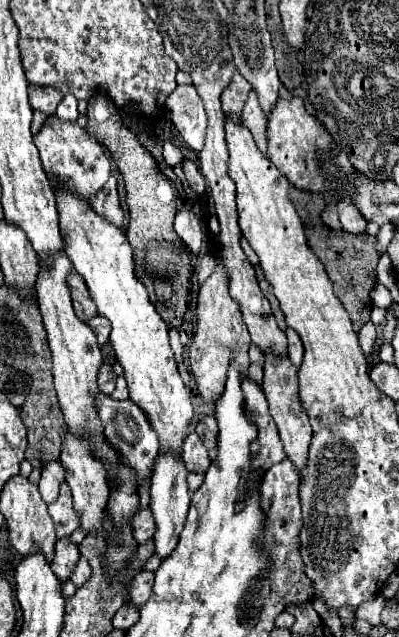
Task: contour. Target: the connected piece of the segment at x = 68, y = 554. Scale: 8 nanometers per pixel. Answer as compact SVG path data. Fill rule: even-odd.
M58 539L54 549L54 559L52 559L52 571L60 581L68 581L74 573L78 559L80 559L78 547L70 539Z

